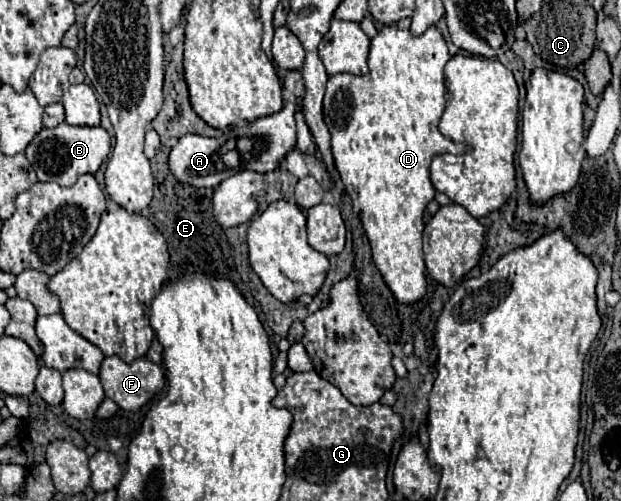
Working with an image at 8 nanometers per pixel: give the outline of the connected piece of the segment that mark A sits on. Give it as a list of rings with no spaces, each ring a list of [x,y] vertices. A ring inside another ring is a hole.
[[[285,102],[279,112],[259,118],[249,126],[225,128],[219,138],[185,134],[169,152],[169,170],[181,184],[195,188],[215,188],[241,170],[253,170],[259,174],[271,172],[277,168],[279,160],[295,148],[295,110],[299,110],[297,102]]]

